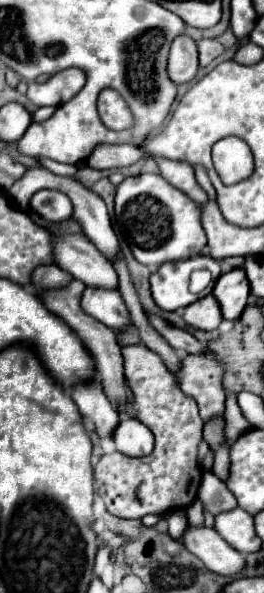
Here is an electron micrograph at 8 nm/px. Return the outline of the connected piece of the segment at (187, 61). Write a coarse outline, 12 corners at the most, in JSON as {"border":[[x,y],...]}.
{"border":[[183,34],[171,44],[167,74],[191,82],[199,68],[195,40]]}

